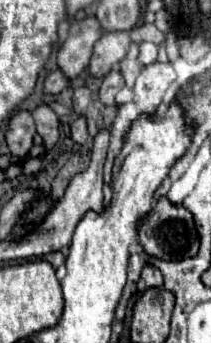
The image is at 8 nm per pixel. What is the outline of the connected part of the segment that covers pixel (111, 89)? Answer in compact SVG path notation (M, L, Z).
M111 70L111 72L105 76L105 80L103 80L101 88L99 88L99 98L101 98L101 102L103 102L105 106L115 104L115 96L117 96L117 92L119 92L123 86L125 86L123 74L121 74L119 70Z

